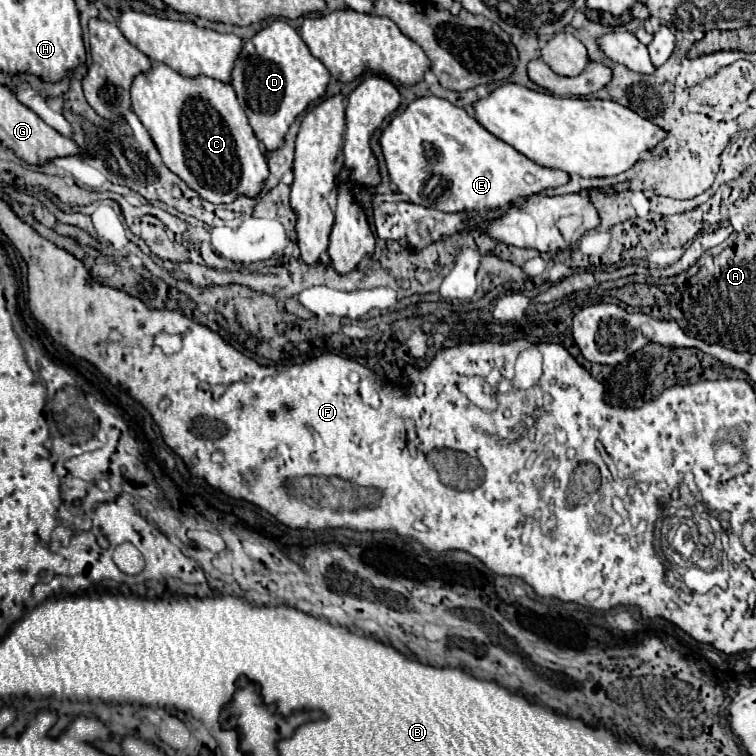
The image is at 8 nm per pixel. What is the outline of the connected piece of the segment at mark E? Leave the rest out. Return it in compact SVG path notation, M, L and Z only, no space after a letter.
M440 97L412 101L406 111L390 121L380 143L396 189L408 195L412 203L438 207L444 213L500 209L520 197L530 197L570 181L566 171L536 165L512 145L486 131L462 107Z

